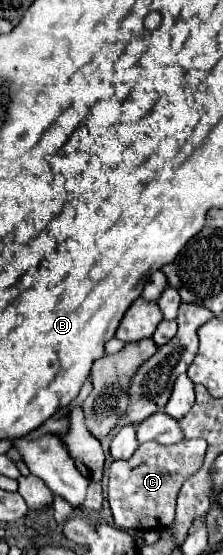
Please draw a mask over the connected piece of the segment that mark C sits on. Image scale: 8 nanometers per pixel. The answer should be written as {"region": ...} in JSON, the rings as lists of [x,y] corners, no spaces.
{"region":[[[184,439],[176,445],[142,443],[130,459],[114,461],[108,481],[108,503],[114,515],[114,523],[124,531],[162,529],[170,525],[174,521],[180,487],[202,467],[204,455],[206,441]]]}

